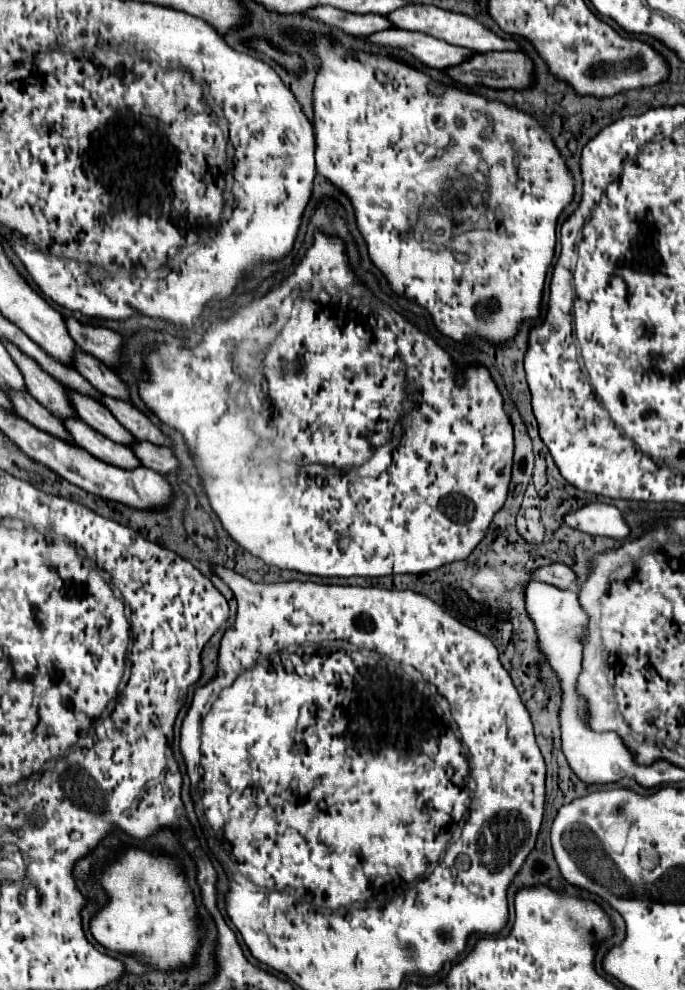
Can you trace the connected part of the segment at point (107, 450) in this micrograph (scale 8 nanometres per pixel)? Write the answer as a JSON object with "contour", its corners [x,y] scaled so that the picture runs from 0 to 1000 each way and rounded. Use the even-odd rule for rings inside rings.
{"contour":[[[102,420],[102,422],[88,422],[93,432],[99,434],[99,438],[108,442],[108,446],[128,455],[134,461],[158,467],[158,469],[169,469],[172,473],[201,473],[204,467],[193,461],[193,457],[187,457],[187,453],[181,448],[169,448],[164,444],[158,444],[155,440],[149,440],[146,436],[140,436],[137,432],[131,432],[128,428],[123,428],[120,424]]]}

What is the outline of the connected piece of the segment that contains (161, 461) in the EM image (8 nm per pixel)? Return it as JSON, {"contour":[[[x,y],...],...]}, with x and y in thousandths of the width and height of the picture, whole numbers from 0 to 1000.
{"contour":[[[199,444],[187,451],[196,461],[219,475],[225,477],[234,477],[234,479],[242,479],[254,473],[260,473],[260,465],[251,461],[248,453],[239,453],[239,451],[228,451],[222,446],[213,446],[213,444]]]}

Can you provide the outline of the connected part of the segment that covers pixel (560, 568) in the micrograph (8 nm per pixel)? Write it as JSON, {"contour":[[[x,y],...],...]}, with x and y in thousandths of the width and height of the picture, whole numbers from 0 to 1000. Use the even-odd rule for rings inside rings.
{"contour":[[[803,570],[803,572],[785,574],[780,580],[785,586],[809,590],[815,594],[835,594],[844,588],[841,578],[826,570]]]}

